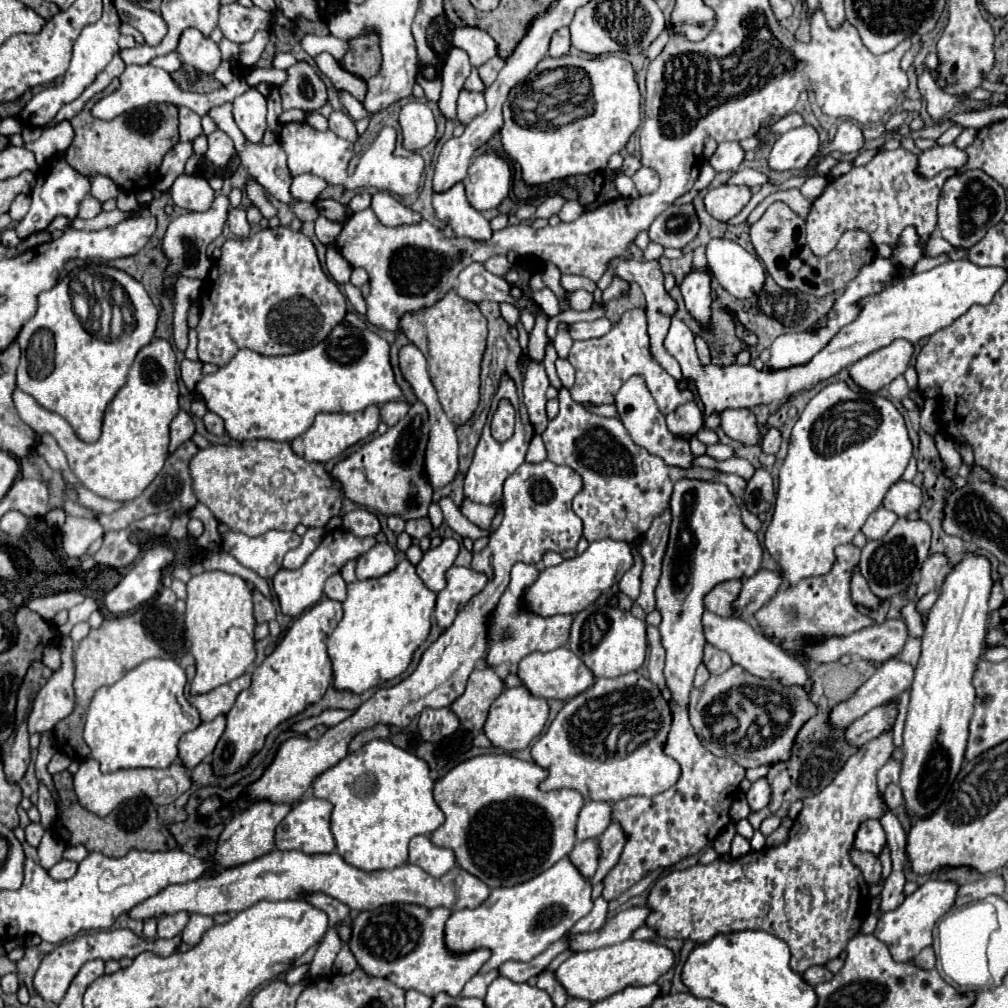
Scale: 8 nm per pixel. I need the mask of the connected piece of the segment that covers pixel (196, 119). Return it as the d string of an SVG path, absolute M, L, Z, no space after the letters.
M182 106L178 108L178 118L180 118L180 140L196 140L202 134L200 116L196 112Z

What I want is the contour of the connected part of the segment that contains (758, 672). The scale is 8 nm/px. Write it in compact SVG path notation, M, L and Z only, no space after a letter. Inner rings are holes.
M706 612L702 622L704 622L706 640L710 644L714 644L716 648L728 652L732 656L734 664L748 668L748 672L752 672L754 676L768 678L768 680L784 680L784 684L800 684L800 686L806 684L806 680L808 680L806 668L794 656L788 656L788 652L784 652L776 642L768 640L750 622L746 622L742 618L722 618L712 612Z

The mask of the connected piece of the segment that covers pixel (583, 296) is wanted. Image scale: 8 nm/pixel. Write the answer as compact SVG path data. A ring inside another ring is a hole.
M576 290L570 296L570 308L574 310L588 310L588 302L590 302L590 296L586 290Z

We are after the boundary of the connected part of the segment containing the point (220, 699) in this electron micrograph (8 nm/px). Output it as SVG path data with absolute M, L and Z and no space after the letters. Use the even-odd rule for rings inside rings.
M246 672L244 676L232 680L230 684L218 686L212 692L200 694L200 696L190 696L188 686L186 686L186 700L200 712L202 722L210 722L216 716L226 716L230 712L236 696L250 686L250 680L252 680L252 676Z

